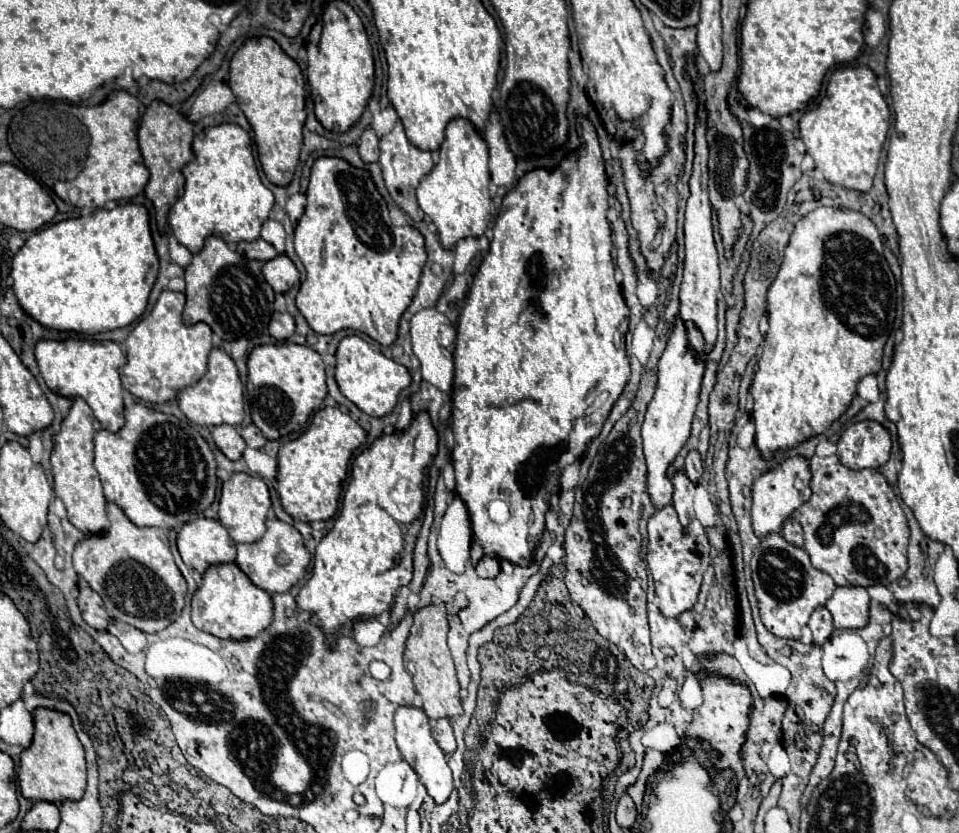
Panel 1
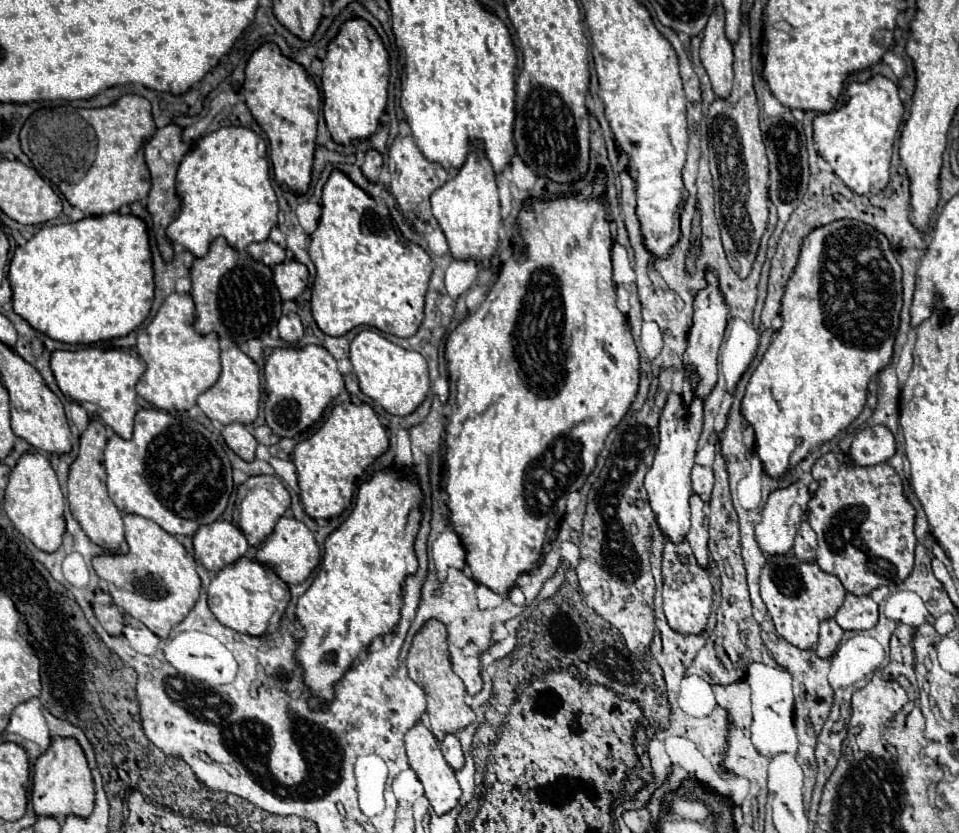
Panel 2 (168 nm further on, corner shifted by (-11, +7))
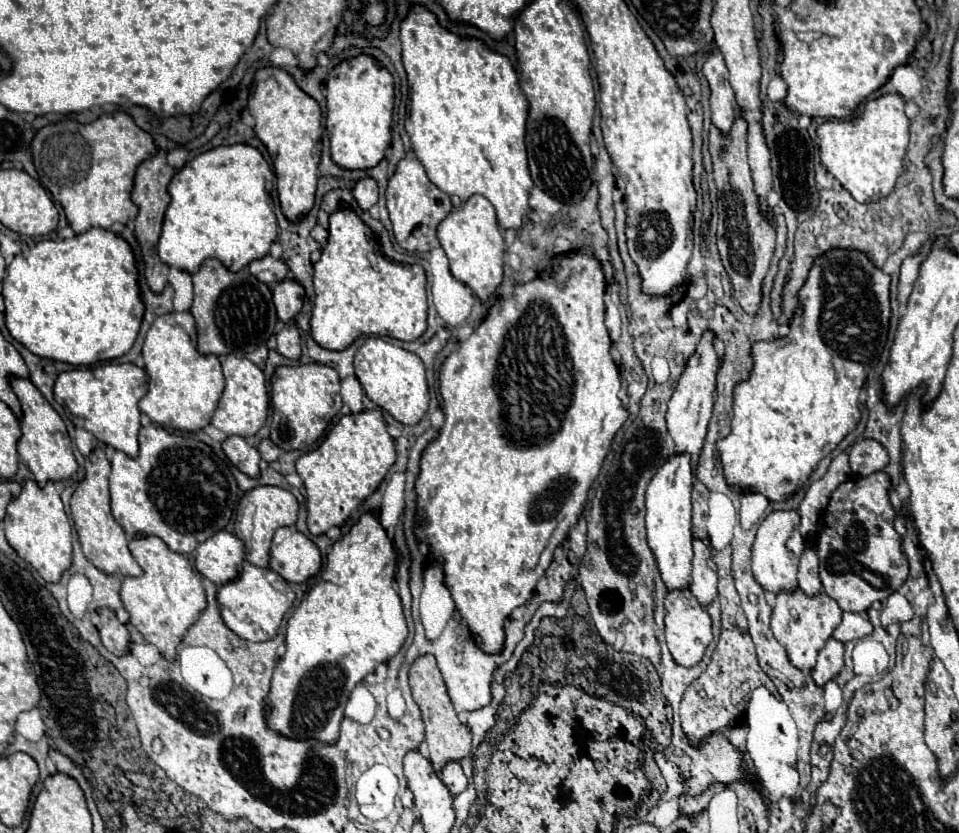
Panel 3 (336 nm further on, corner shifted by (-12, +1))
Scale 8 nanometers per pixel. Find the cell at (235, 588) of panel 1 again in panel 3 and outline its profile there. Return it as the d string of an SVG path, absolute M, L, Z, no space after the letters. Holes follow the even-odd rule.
M250 562L242 564L242 574L232 582L226 582L218 588L218 606L224 624L236 632L240 638L248 642L264 642L276 636L276 630L294 602L294 592L290 590L288 582L280 578L270 568L258 568Z

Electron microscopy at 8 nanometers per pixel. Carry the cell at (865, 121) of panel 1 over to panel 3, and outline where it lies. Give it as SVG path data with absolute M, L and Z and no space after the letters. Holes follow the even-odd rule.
M884 94L868 100L858 118L828 120L818 126L822 166L852 194L856 202L876 202L886 198L902 172L908 146L908 116L904 114L904 98L900 94Z

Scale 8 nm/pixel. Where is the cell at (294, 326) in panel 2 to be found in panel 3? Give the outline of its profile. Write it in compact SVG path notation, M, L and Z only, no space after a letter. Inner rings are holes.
M294 322L286 324L278 334L276 334L276 340L278 340L278 352L290 360L298 360L300 358L300 332L296 328Z

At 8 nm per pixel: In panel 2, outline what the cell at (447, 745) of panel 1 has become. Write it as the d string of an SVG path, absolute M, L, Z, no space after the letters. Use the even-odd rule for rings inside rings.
M447 734L445 740L441 742L441 752L443 752L443 758L447 760L447 764L457 772L463 768L465 764L465 758L463 758L463 752L461 752L461 744L457 740L455 734Z

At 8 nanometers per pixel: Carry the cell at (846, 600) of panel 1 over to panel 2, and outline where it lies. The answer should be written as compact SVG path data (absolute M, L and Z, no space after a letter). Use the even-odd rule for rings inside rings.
M847 594L843 606L839 608L835 622L843 630L869 630L877 624L879 606L869 596Z

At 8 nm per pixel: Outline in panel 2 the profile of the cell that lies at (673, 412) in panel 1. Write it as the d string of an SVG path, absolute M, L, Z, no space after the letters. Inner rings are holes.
M671 394L659 422L659 446L651 470L645 476L645 490L649 494L649 506L655 514L657 526L667 540L681 544L689 532L689 498L691 490L691 468L697 450L697 440L703 428L703 402L693 400L689 408L683 406L679 394Z

